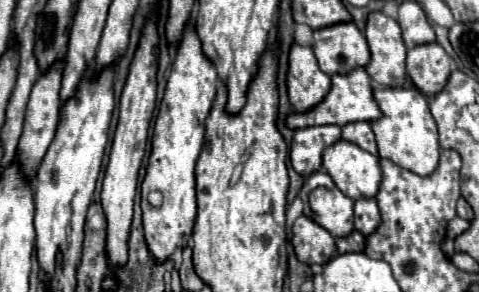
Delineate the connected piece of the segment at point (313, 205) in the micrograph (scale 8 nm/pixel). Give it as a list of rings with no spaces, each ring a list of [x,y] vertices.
[[[323,170],[311,174],[299,198],[305,204],[305,216],[329,230],[335,238],[349,236],[353,232],[353,200],[347,198]]]

